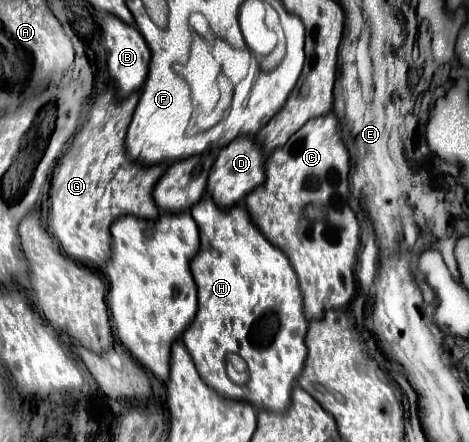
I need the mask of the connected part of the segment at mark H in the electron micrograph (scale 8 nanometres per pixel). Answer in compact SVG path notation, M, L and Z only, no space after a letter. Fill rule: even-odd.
M203 196L193 206L191 214L201 236L201 248L195 260L191 260L191 274L199 288L199 310L193 324L183 334L183 344L189 350L201 378L221 396L245 400L261 410L285 412L291 404L293 384L297 382L307 358L307 318L303 314L303 296L297 274L287 256L261 234L243 206L235 206L235 210L219 210L209 196ZM231 352L239 354L249 364L251 378L245 386L231 382L225 372L225 356Z

